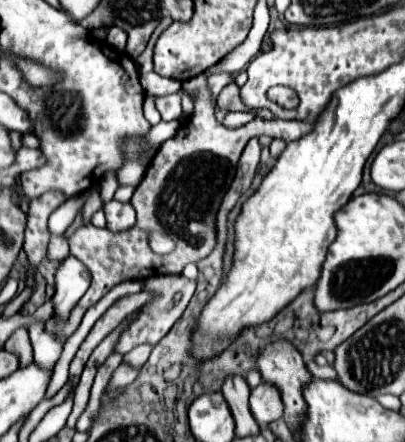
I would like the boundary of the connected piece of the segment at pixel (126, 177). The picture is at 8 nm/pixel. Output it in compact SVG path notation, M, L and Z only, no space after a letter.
M126 158L126 164L122 166L122 170L116 170L118 174L118 182L122 184L134 184L138 186L142 176L146 172L146 164L130 164L130 158Z

